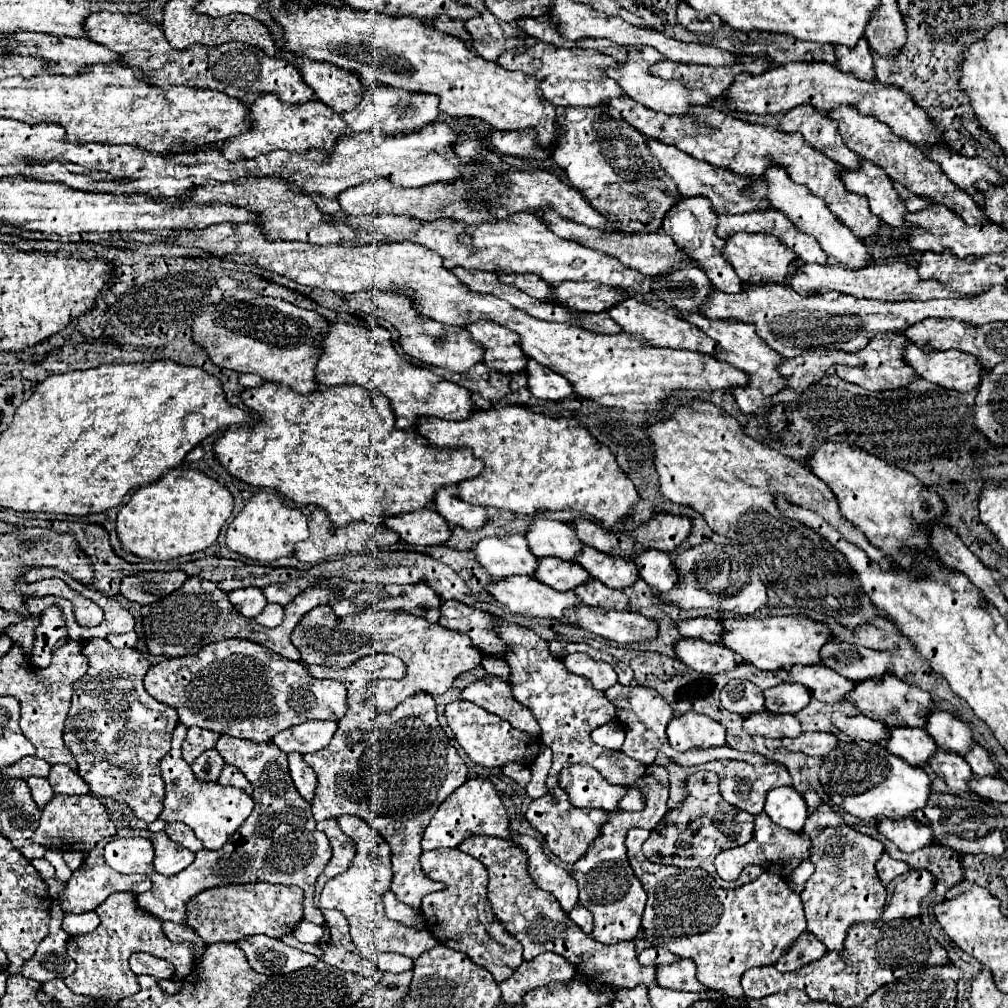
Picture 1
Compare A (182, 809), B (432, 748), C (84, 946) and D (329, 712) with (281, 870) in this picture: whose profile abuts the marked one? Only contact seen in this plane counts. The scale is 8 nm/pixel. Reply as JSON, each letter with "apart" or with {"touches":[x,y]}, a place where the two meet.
{"A":{"touches":[236,831]},"B":{"touches":[311,812]},"C":{"touches":[147,910]},"D":{"touches":[245,738]}}

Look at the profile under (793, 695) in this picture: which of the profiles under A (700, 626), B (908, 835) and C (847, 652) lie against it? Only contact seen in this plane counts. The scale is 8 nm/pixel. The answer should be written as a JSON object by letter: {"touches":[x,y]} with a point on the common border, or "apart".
{"A":"apart","B":"apart","C":"apart"}

